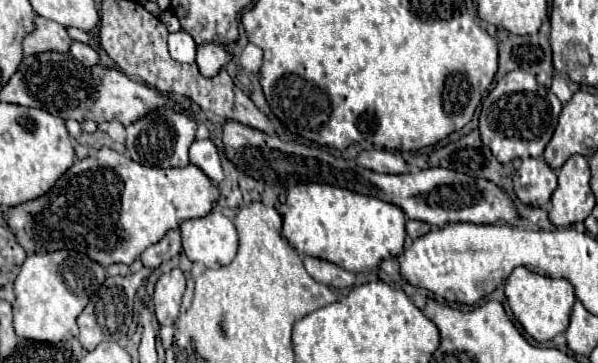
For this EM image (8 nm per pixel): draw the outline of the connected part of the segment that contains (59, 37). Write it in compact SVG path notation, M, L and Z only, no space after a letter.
M35 17L35 23L37 23L37 29L23 39L25 55L37 55L47 51L69 53L71 37L67 35L65 27L43 17Z

